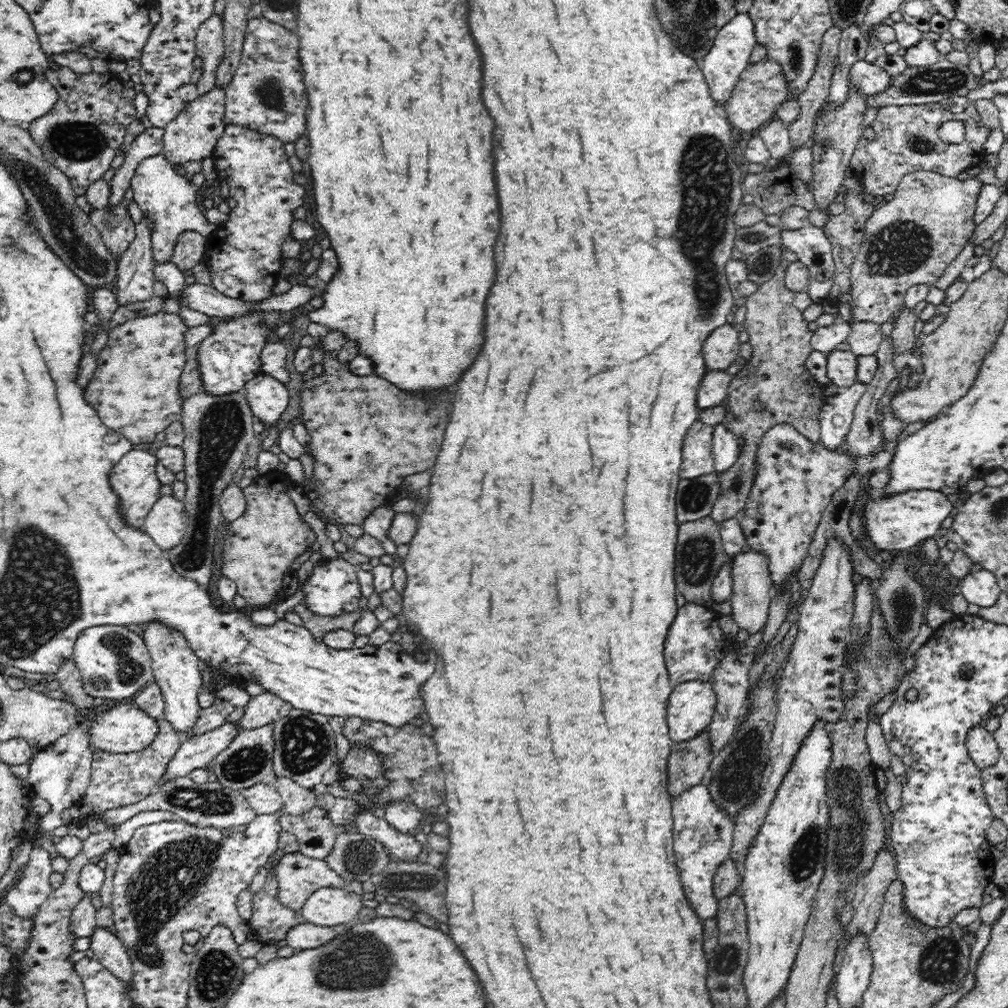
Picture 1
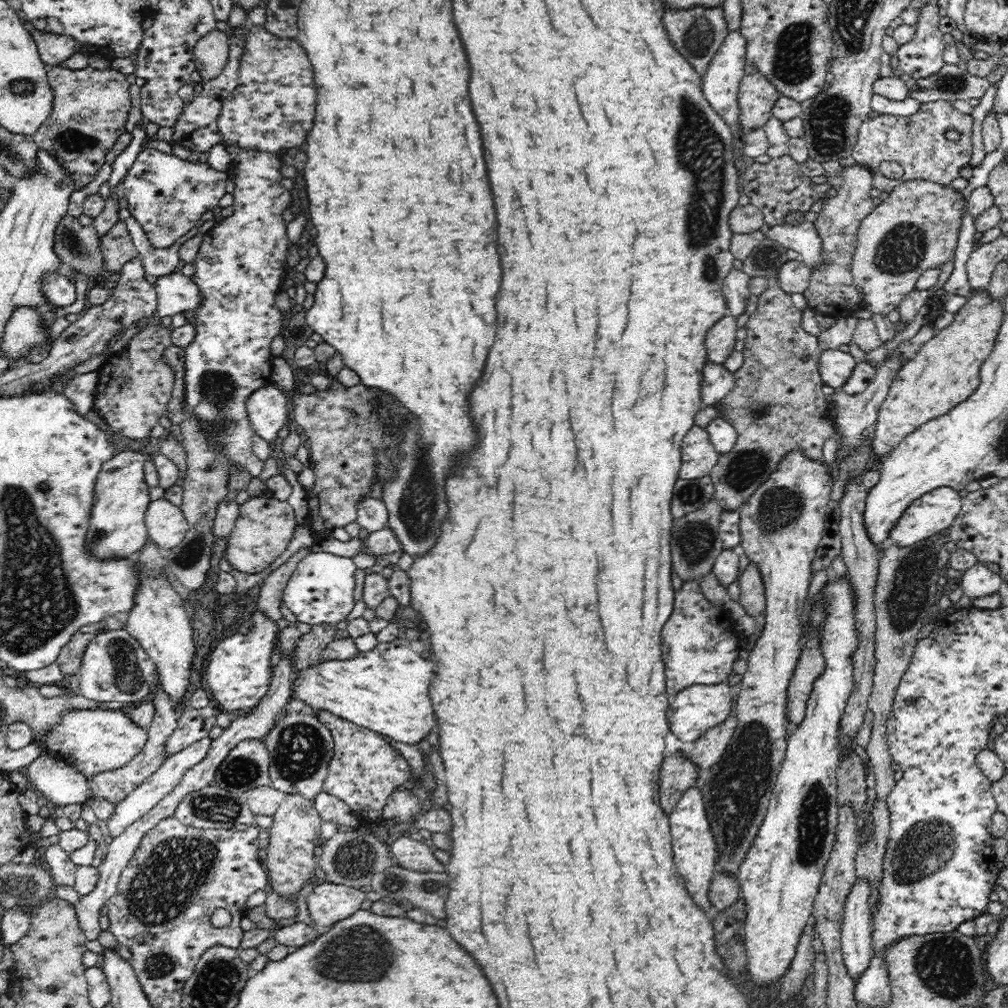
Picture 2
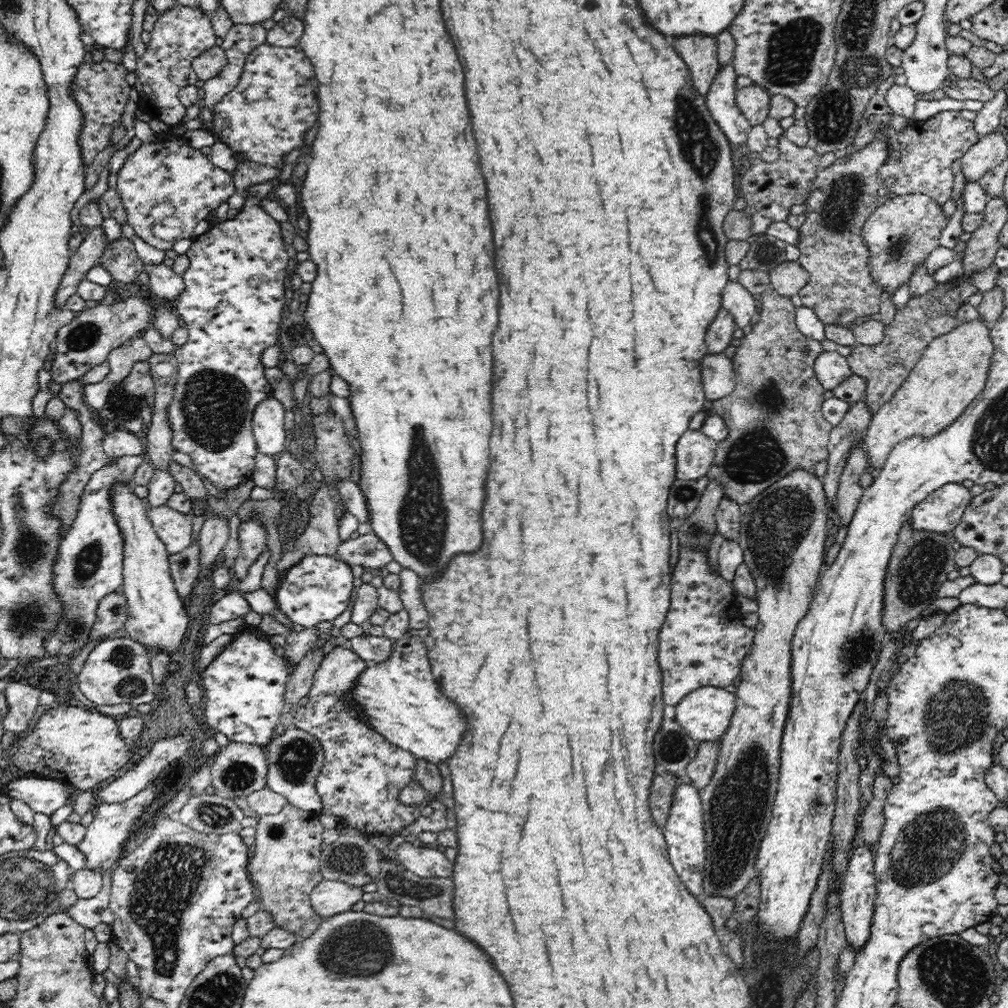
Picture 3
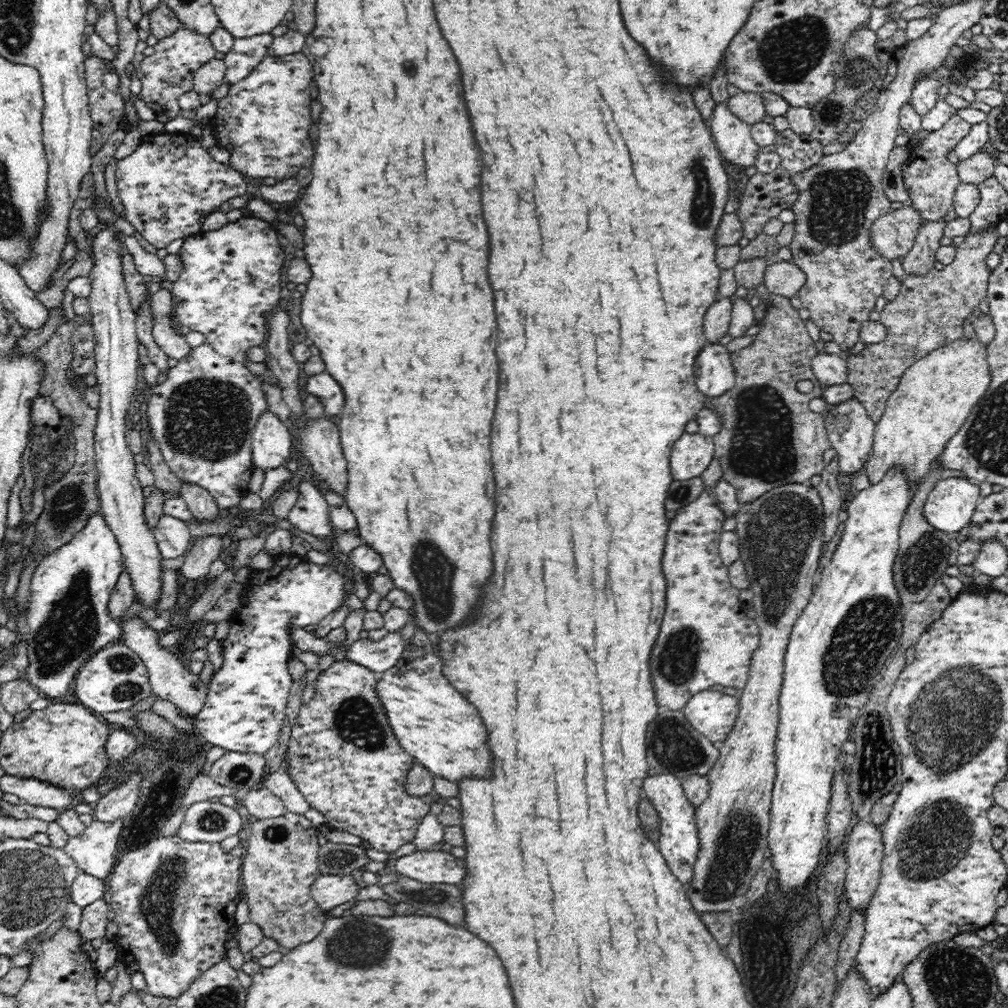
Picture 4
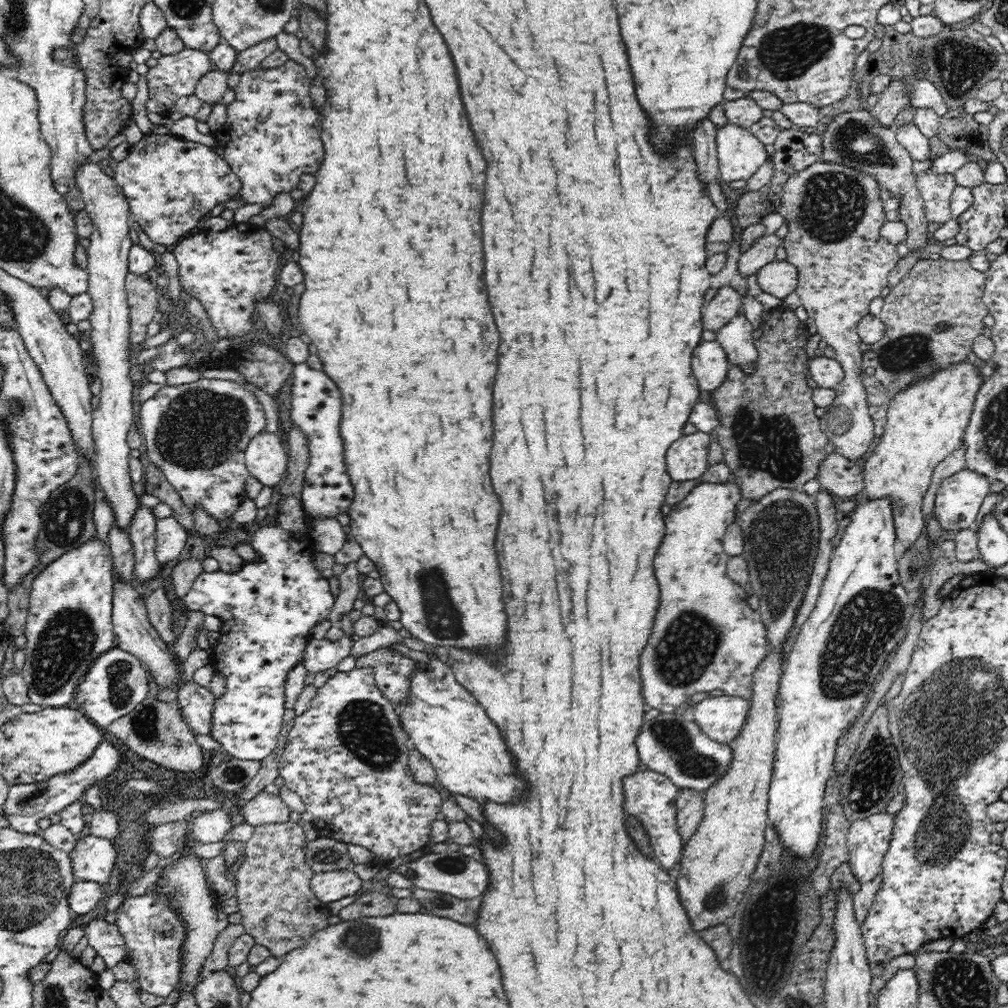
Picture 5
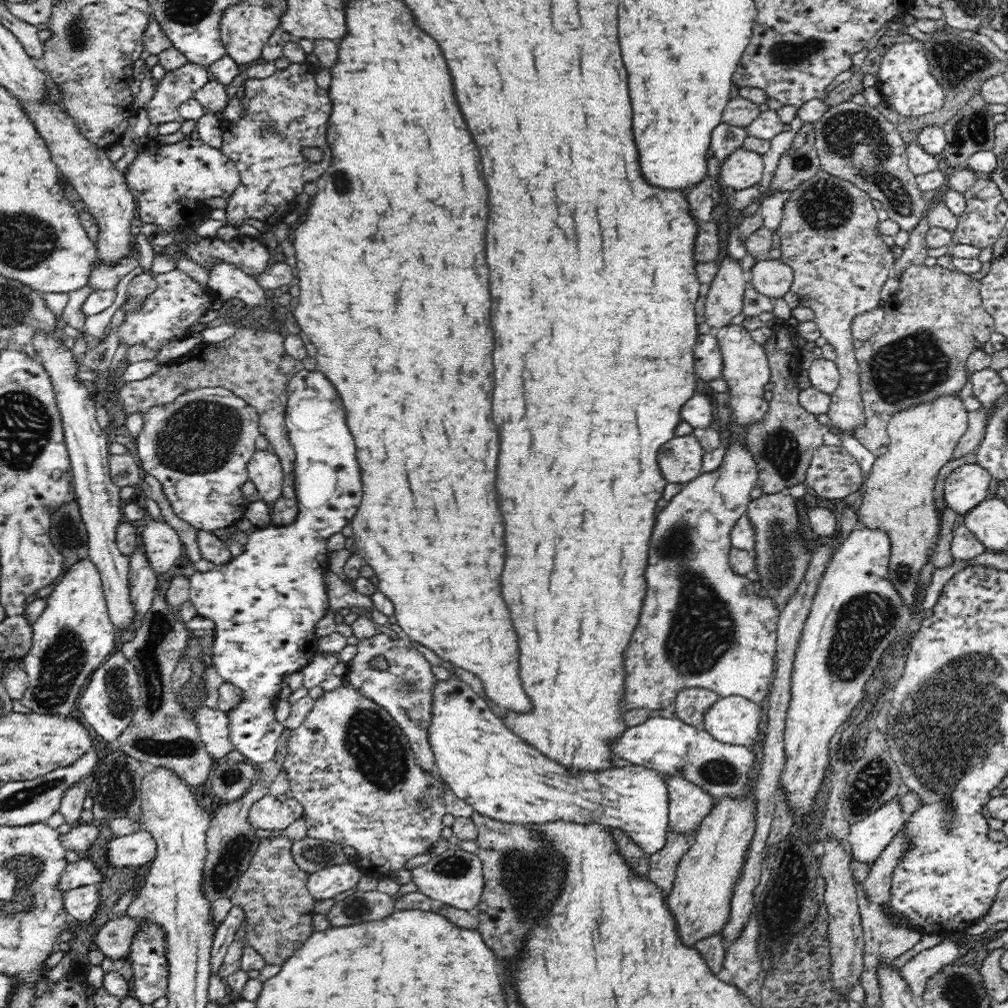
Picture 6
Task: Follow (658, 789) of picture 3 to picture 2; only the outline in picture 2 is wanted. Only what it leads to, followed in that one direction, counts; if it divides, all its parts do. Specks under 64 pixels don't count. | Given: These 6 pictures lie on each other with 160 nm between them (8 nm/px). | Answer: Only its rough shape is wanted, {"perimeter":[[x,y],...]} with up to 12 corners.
{"perimeter":[[678,751],[661,764],[658,799],[667,815],[699,770]]}

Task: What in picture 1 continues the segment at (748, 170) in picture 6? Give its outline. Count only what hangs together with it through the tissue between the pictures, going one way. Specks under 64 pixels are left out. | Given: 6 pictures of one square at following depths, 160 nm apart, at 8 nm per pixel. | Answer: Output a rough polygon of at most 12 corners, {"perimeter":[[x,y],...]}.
{"perimeter":[[738,13],[698,62],[723,107],[756,46],[754,23]]}

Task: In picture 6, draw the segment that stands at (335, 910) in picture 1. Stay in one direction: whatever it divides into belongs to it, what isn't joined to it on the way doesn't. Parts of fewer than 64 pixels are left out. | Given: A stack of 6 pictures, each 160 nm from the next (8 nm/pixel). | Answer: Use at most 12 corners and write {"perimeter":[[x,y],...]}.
{"perimeter":[[346,862],[308,873],[306,886],[326,900],[355,888],[362,875]]}

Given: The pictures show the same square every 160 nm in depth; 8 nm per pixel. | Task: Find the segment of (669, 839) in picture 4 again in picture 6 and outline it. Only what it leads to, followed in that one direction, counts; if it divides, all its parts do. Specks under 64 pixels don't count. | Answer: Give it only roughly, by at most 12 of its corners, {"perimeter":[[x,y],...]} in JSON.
{"perimeter":[[438,681],[434,772],[474,812],[620,829],[646,854],[668,789],[642,765],[569,770]]}

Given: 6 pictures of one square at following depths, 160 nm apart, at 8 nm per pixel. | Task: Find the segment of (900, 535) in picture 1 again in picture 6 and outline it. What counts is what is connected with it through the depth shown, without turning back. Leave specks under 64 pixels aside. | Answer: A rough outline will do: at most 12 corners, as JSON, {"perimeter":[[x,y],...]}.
{"perimeter":[[976,462],[945,479],[945,504],[966,514],[995,491]]}

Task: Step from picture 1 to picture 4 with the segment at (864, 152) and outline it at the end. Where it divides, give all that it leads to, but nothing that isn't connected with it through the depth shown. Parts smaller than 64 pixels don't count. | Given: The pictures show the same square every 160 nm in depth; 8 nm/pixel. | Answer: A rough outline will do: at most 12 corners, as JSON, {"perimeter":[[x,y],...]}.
{"perimeter":[[951,116],[911,148],[909,204],[940,221],[961,184],[948,156],[972,124]]}

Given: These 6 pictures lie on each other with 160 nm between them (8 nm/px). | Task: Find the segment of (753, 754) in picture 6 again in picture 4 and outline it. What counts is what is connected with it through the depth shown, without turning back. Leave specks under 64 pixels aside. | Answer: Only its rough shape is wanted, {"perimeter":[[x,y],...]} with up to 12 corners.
{"perimeter":[[682,710],[648,724],[656,775],[706,777],[720,754]]}

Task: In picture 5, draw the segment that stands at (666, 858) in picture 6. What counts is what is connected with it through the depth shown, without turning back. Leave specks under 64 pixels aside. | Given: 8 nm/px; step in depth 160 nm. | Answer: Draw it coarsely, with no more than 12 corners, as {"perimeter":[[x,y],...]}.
{"perimeter":[[682,789],[675,800],[682,850],[698,830],[705,801],[700,792]]}

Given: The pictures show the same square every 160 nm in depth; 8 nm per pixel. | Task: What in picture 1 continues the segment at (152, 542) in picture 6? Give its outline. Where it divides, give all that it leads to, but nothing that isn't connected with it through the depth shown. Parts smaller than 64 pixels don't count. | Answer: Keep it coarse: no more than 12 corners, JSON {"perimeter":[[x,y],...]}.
{"perimeter":[[161,495],[142,530],[166,551],[180,544],[183,501]]}

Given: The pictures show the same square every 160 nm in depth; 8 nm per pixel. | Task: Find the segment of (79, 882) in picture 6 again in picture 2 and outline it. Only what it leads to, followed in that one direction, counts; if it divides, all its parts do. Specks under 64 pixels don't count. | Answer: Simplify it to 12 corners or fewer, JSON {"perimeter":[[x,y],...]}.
{"perimeter":[[211,741],[166,758],[143,784],[113,804],[109,840],[165,798]]}

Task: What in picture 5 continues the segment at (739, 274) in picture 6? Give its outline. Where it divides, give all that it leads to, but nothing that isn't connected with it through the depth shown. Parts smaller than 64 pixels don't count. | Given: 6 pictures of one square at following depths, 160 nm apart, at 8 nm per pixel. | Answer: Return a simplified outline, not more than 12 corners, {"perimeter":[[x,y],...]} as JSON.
{"perimeter":[[720,286],[702,310],[703,328],[716,331],[738,316],[741,297]]}

